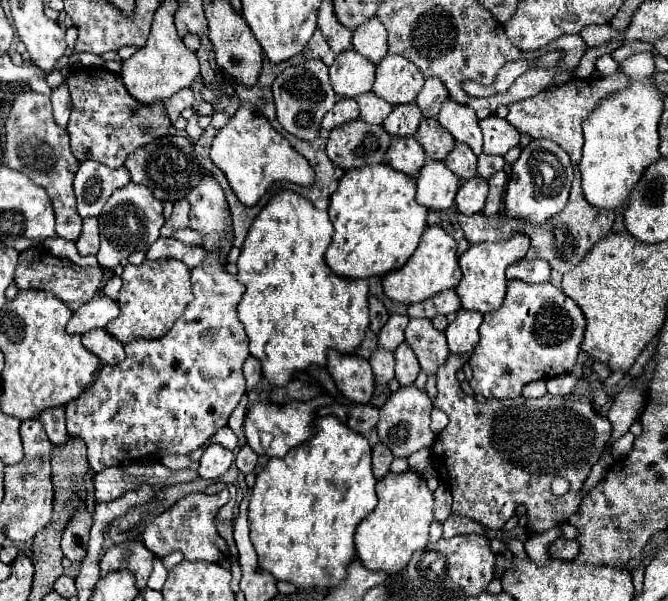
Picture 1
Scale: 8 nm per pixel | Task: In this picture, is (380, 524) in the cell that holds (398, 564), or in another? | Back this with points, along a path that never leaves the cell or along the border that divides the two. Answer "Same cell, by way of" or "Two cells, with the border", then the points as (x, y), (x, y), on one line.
Same cell, by way of (383, 545)

